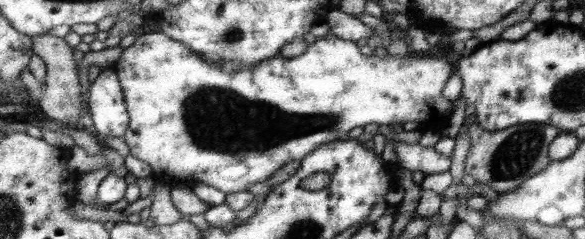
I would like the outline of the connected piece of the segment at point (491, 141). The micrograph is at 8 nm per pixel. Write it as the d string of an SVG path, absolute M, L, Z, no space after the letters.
M478 123L466 126L471 140L463 175L464 177L466 175L472 176L476 182L482 183L482 185L488 185L488 187L496 186L498 192L514 190L525 181L533 178L534 175L540 174L545 170L550 165L549 146L552 145L553 139L560 133L557 127L544 123L520 123L498 131L487 130Z

